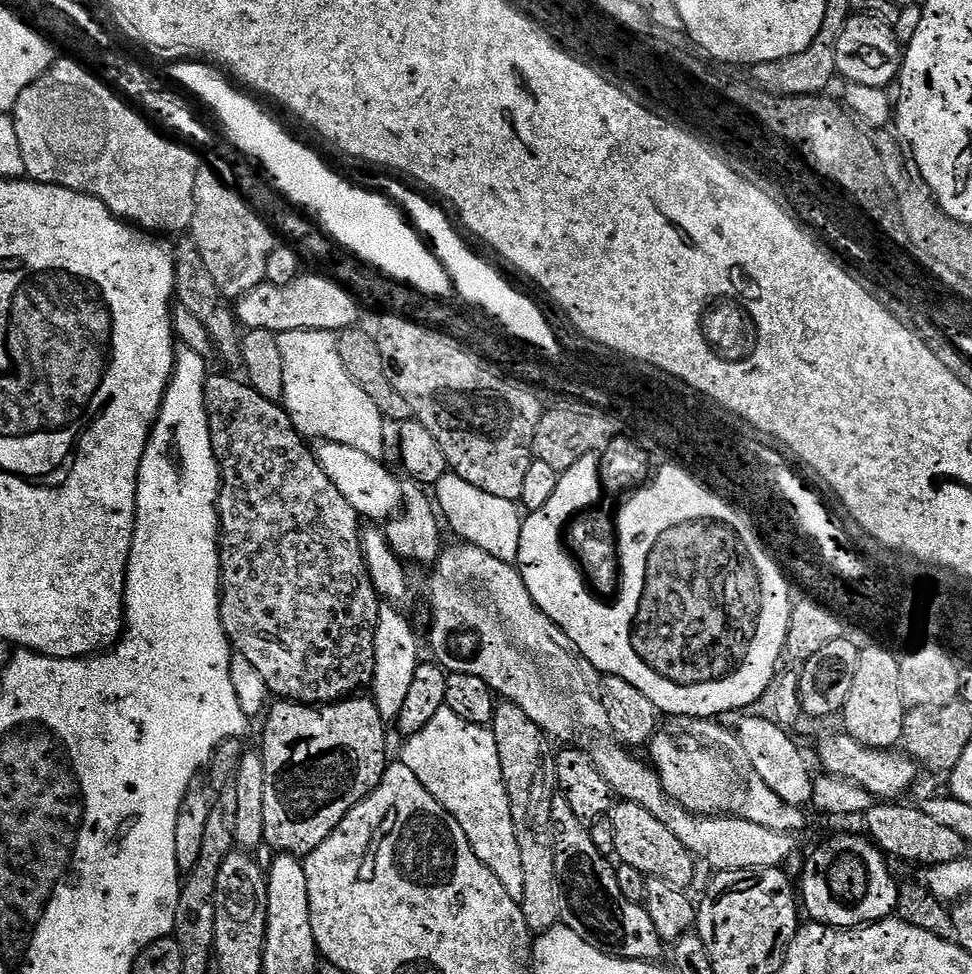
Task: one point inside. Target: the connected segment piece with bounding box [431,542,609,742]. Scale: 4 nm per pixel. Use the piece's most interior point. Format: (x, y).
(484, 622)

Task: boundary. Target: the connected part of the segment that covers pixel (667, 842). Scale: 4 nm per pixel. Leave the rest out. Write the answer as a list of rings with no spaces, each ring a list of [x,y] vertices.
[[[620,802],[613,807],[610,819],[614,826],[615,859],[620,864],[634,866],[634,870],[642,870],[642,874],[649,878],[662,878],[662,882],[670,882],[670,886],[691,889],[691,884],[696,880],[696,857],[674,838],[674,834],[650,810],[642,810],[642,806]]]

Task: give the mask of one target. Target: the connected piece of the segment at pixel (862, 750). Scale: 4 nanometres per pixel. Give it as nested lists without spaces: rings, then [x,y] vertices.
[[[846,734],[824,736],[820,744],[820,764],[830,776],[840,776],[844,780],[853,780],[858,786],[872,793],[873,797],[884,802],[892,802],[916,780],[918,765],[911,756],[900,750],[867,748]]]

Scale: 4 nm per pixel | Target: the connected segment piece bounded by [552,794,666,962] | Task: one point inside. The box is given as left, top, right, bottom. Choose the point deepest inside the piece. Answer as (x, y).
(595, 910)

